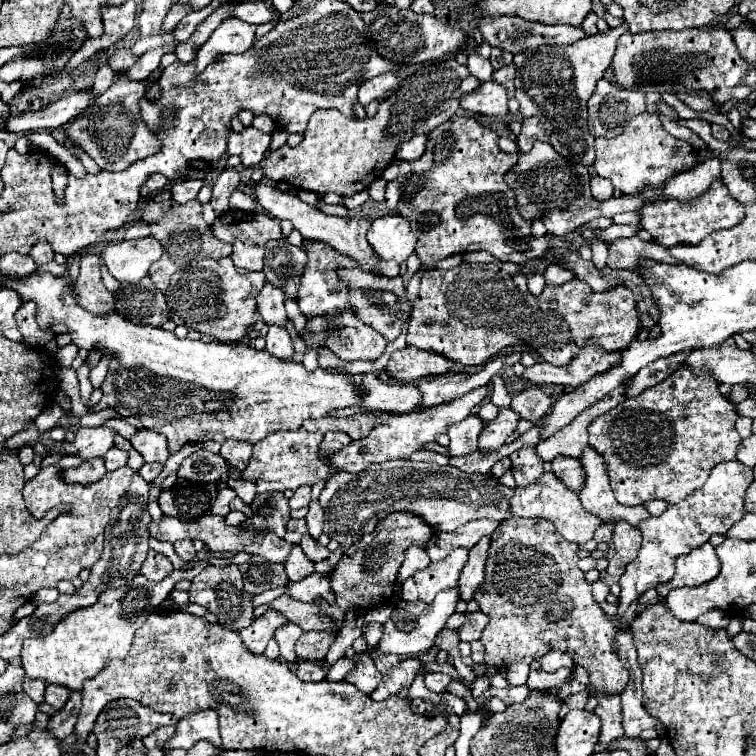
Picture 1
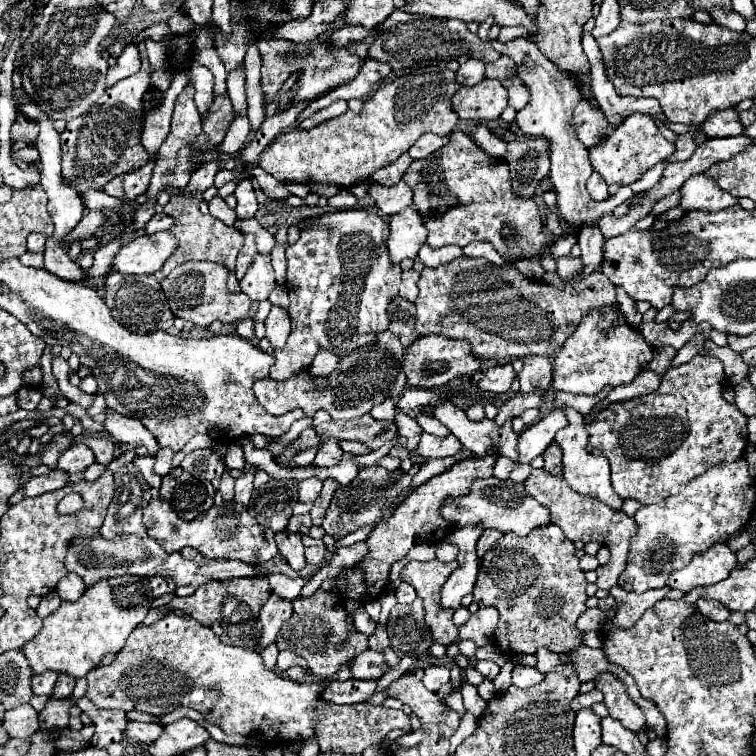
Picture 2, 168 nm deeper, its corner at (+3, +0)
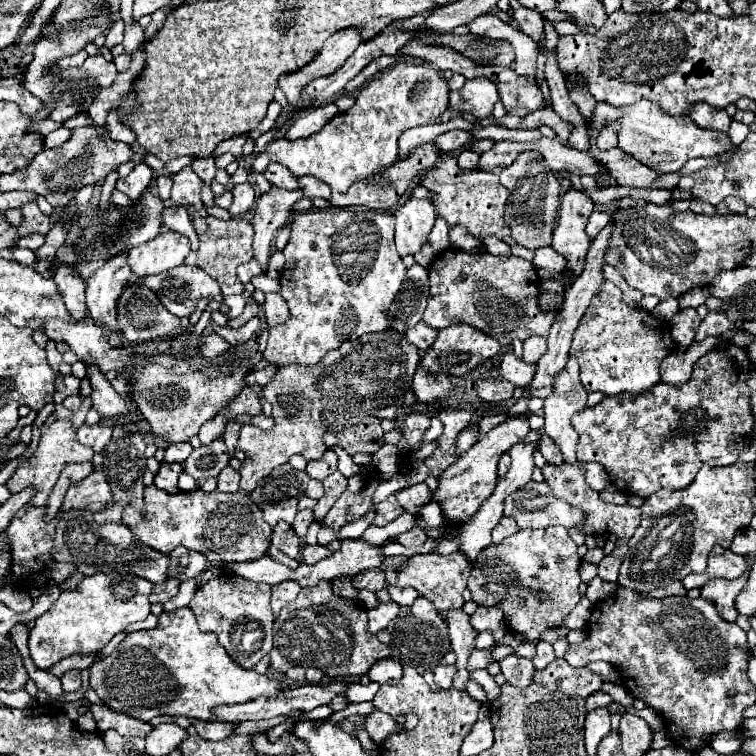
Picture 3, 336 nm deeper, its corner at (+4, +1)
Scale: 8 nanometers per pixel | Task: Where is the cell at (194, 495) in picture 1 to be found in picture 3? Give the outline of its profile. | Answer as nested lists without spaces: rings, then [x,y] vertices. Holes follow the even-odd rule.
[[[162,462],[158,472],[156,472],[156,478],[154,478],[154,484],[158,488],[164,488],[168,492],[180,492],[178,490],[178,476],[182,472],[182,466],[180,464],[168,464],[168,462]]]

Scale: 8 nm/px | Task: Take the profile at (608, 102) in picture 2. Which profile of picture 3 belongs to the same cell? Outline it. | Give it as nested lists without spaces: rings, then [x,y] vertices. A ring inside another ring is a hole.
[[[618,122],[612,124],[612,126],[606,126],[606,128],[598,134],[598,148],[600,148],[600,150],[608,150],[608,148],[614,148],[614,146],[618,144],[616,128],[618,128]]]

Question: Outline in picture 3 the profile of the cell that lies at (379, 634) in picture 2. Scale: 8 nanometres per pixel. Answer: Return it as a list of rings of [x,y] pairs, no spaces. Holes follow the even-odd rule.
[[[390,602],[390,604],[380,604],[372,610],[368,610],[368,630],[372,634],[378,634],[382,628],[388,626],[388,622],[398,614],[400,606],[396,602]]]

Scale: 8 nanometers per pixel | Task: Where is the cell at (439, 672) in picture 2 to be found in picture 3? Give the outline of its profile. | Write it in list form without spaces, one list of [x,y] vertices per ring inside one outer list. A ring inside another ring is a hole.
[[[438,664],[434,668],[434,682],[436,682],[436,686],[440,686],[440,688],[452,688],[452,682],[456,678],[456,672],[458,672],[456,666]]]

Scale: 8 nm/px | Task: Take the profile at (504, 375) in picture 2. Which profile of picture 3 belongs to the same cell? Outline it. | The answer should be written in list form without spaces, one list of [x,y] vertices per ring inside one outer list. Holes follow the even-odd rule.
[[[506,352],[502,364],[498,366],[498,372],[514,386],[524,388],[532,382],[532,376],[536,374],[536,364],[524,364],[524,360],[518,358],[514,352]]]

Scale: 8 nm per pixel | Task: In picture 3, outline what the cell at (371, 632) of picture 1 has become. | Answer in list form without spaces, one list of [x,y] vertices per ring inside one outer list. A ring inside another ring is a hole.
[[[332,580],[330,584],[332,584],[332,592],[336,592],[336,596],[352,600],[352,602],[358,598],[358,590],[350,582],[346,582],[346,580]]]

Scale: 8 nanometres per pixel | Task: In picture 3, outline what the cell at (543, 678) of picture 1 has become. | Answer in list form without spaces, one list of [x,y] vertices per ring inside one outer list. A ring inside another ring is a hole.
[[[506,656],[504,660],[498,662],[502,674],[506,676],[508,684],[514,684],[518,688],[526,688],[532,684],[532,674],[534,674],[534,664],[530,658],[522,656]]]

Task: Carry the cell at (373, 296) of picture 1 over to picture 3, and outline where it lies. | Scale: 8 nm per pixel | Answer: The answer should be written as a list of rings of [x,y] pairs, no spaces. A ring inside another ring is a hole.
[[[418,322],[416,326],[412,326],[412,328],[406,332],[406,340],[412,342],[412,344],[414,344],[416,348],[420,348],[422,352],[428,350],[428,348],[434,344],[436,336],[438,336],[438,330],[436,330],[436,328],[430,328],[430,326],[424,324],[424,322]]]

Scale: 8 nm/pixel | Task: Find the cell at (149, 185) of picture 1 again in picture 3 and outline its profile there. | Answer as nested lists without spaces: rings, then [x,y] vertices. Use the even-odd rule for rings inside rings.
[[[140,164],[126,178],[118,178],[116,188],[122,194],[126,194],[130,200],[136,200],[136,196],[140,196],[150,186],[150,182],[152,182],[152,168],[146,164]]]

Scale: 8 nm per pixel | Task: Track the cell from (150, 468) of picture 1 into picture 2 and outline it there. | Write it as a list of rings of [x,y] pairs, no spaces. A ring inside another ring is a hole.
[[[159,449],[155,455],[155,465],[153,465],[155,473],[163,477],[171,469],[171,459],[173,459],[173,453],[169,449]]]

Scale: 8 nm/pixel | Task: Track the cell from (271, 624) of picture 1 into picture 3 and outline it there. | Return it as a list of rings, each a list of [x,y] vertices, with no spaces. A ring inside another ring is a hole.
[[[284,580],[276,586],[272,586],[272,610],[274,610],[274,616],[278,616],[278,612],[282,610],[282,606],[286,602],[292,602],[300,592],[300,586],[294,584],[294,580]]]

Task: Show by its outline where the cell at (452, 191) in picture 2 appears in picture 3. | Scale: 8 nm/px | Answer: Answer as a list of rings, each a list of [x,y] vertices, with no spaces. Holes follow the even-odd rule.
[[[454,156],[444,158],[436,168],[428,170],[422,178],[422,186],[436,194],[434,206],[438,216],[446,218],[450,226],[462,224],[474,238],[498,236],[504,238],[510,234],[510,228],[504,224],[504,206],[508,190],[500,184],[498,174],[480,172],[480,170],[460,170]]]

